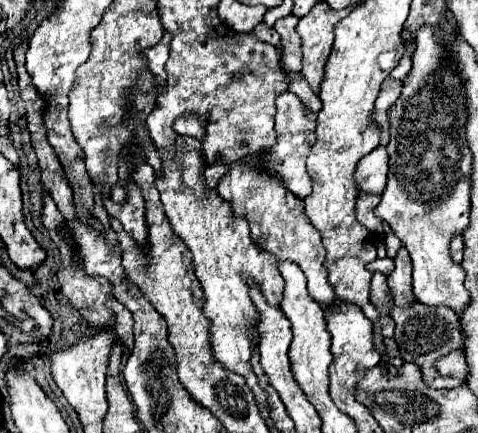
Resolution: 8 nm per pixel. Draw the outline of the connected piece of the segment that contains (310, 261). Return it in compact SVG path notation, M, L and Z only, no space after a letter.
M232 163L230 173L222 179L216 187L218 195L230 203L234 217L246 217L250 223L252 239L260 251L266 251L278 259L278 263L292 261L296 263L306 279L308 279L308 293L310 297L322 307L332 309L336 303L336 293L332 291L326 279L324 263L324 245L320 243L320 235L308 227L308 219L304 215L304 203L294 193L290 193L278 179L264 175L260 169L246 169L240 163Z

